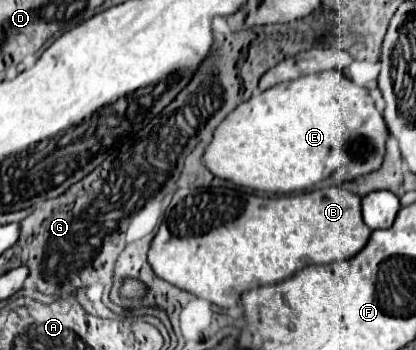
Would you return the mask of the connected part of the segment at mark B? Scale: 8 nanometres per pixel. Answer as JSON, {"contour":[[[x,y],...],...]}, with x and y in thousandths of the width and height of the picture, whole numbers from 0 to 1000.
{"contour":[[[810,529],[685,563],[618,563],[536,534],[425,540],[363,689],[353,746],[377,791],[546,883],[570,877],[579,837],[594,826],[671,809],[748,751],[800,751],[858,729],[887,689],[887,666],[868,626],[868,563]]]}

